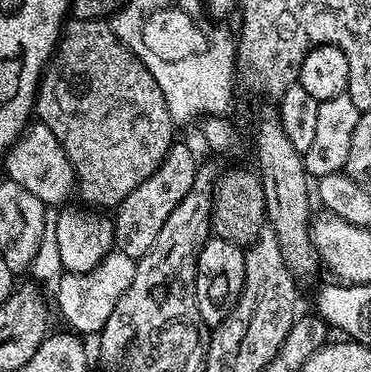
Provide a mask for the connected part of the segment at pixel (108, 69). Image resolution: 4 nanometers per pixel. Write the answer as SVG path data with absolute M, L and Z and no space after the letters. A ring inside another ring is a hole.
M72 18L63 25L56 51L40 78L34 112L39 123L47 126L66 150L76 171L79 199L88 196L84 204L100 210L115 209L135 188L142 186L158 170L174 142L174 121L158 82L154 82L154 74L116 37L111 23L104 18Z

